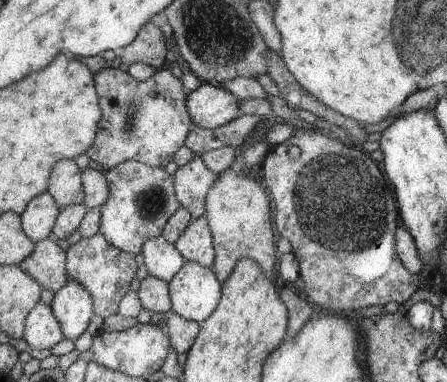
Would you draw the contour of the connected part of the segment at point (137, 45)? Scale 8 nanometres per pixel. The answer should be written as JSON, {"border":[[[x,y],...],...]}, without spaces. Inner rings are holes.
{"border":[[[148,22],[139,35],[119,50],[122,62],[126,64],[144,63],[160,69],[166,60],[166,40],[154,22]]]}

